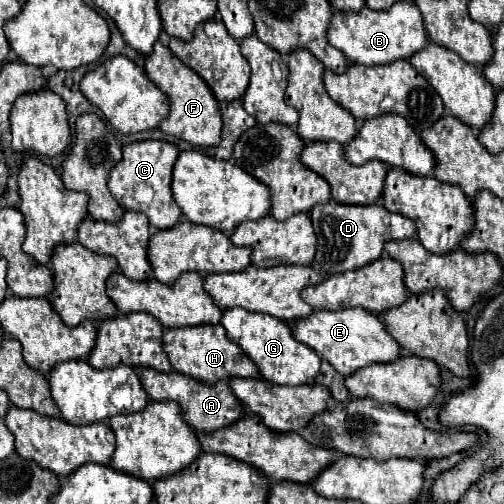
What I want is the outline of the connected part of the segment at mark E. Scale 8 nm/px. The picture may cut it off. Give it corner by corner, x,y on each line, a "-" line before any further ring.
358,307
358,309
342,309
342,311
314,311
314,315
296,321
294,335
308,347
312,347
322,359
328,359
330,365
342,373
344,377
354,375
358,369
372,363
392,363
400,359
400,345
386,331
384,321

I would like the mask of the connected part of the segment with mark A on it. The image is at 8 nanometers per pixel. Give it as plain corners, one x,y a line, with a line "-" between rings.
144,369
140,371
142,385
146,387
146,393
154,401
176,401
184,409
186,421
200,433
214,433
218,429
234,425
238,419
246,415
246,407
238,401
238,397
232,393
228,381
218,381
214,385
204,385
198,383
198,379
190,379
178,371
174,373
162,373
154,369

